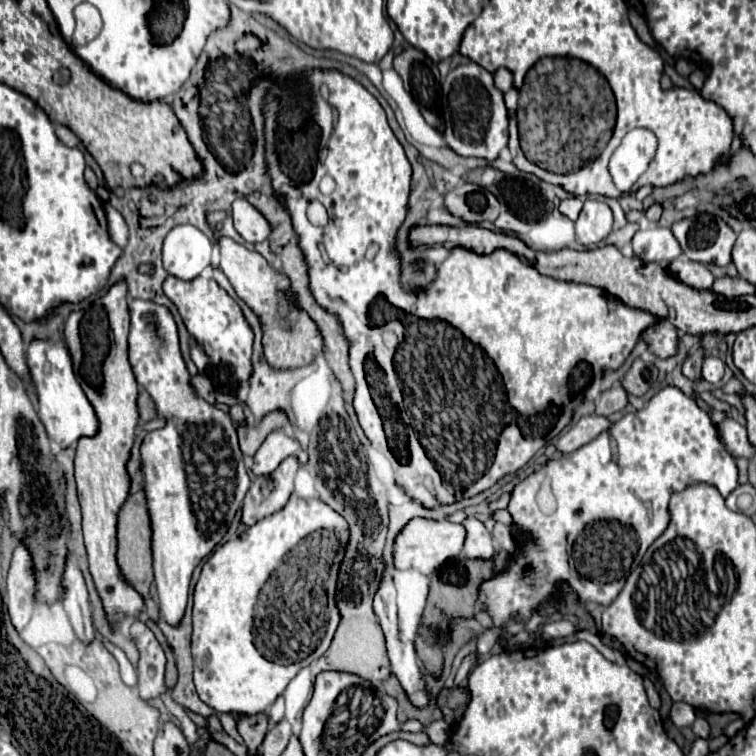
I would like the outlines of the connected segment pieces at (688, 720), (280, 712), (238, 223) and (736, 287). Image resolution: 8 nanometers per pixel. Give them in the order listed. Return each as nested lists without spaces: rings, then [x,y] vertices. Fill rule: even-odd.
[[[674,702],[670,718],[678,728],[692,726],[694,724],[694,708],[690,704],[686,704],[686,702]]]
[[[284,696],[276,698],[276,702],[268,708],[268,716],[272,722],[280,722],[284,718]]]
[[[238,198],[232,204],[232,216],[234,216],[234,226],[240,232],[240,236],[246,242],[262,242],[264,238],[270,236],[272,226],[264,218],[260,210],[256,210],[246,198]]]
[[[716,278],[712,284],[712,290],[722,296],[744,296],[754,292],[754,284],[746,282],[744,278]]]

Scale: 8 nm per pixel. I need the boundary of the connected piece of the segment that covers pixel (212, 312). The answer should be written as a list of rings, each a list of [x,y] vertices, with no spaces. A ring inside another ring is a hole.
[[[168,276],[164,282],[164,294],[176,304],[188,332],[202,344],[210,358],[210,370],[216,372],[214,386],[218,388],[236,388],[240,380],[248,380],[252,366],[252,340],[254,334],[248,326],[248,322],[242,316],[240,306],[214,282],[206,280],[204,276],[196,276],[194,280],[180,280],[176,276]],[[220,368],[228,370],[226,374],[218,374]]]

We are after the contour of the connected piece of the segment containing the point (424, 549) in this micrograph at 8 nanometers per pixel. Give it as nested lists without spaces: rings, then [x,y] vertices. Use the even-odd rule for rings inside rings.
[[[412,518],[394,540],[394,566],[398,570],[414,568],[414,570],[422,572],[424,576],[432,578],[432,574],[438,572],[438,566],[442,566],[442,562],[446,562],[446,558],[454,558],[454,556],[462,554],[464,538],[466,538],[466,530],[462,530],[462,524],[452,524],[448,520]]]

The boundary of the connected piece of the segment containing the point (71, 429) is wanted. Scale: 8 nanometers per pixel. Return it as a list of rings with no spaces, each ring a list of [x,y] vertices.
[[[34,338],[26,348],[26,356],[28,356],[36,400],[38,400],[38,414],[48,436],[60,448],[66,448],[76,444],[76,440],[82,436],[96,434],[98,420],[96,420],[94,408],[90,406],[84,390],[80,388],[74,376],[72,356],[64,338],[46,338],[46,340]]]

